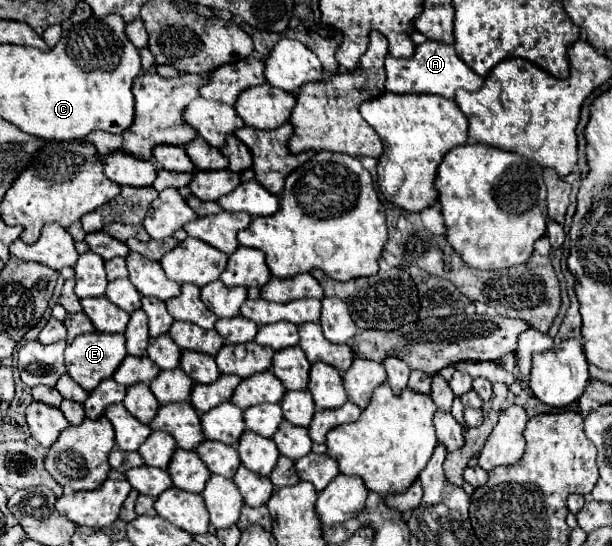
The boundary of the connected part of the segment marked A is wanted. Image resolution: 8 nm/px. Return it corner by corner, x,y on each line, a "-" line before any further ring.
426,40
424,44
416,46
416,52
412,58
386,58
386,92
394,94
404,94
404,92
414,92
414,94
436,94
442,98
454,98
456,90
480,90
484,84
484,78
478,76
472,68
468,68
454,52
454,46
442,44
442,42
432,42

